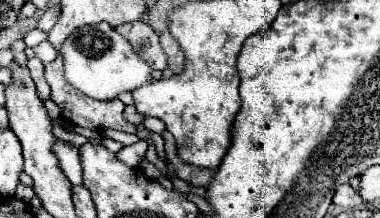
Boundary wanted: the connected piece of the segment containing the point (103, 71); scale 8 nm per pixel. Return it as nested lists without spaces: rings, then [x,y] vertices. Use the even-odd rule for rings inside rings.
[[[96,23],[76,31],[76,35],[64,41],[64,47],[60,53],[64,55],[64,69],[70,85],[74,85],[82,93],[98,101],[118,99],[120,93],[126,93],[126,91],[132,93],[134,89],[152,81],[150,65],[146,65],[146,61],[142,61],[142,57],[134,53],[130,41],[126,41],[108,23]]]

